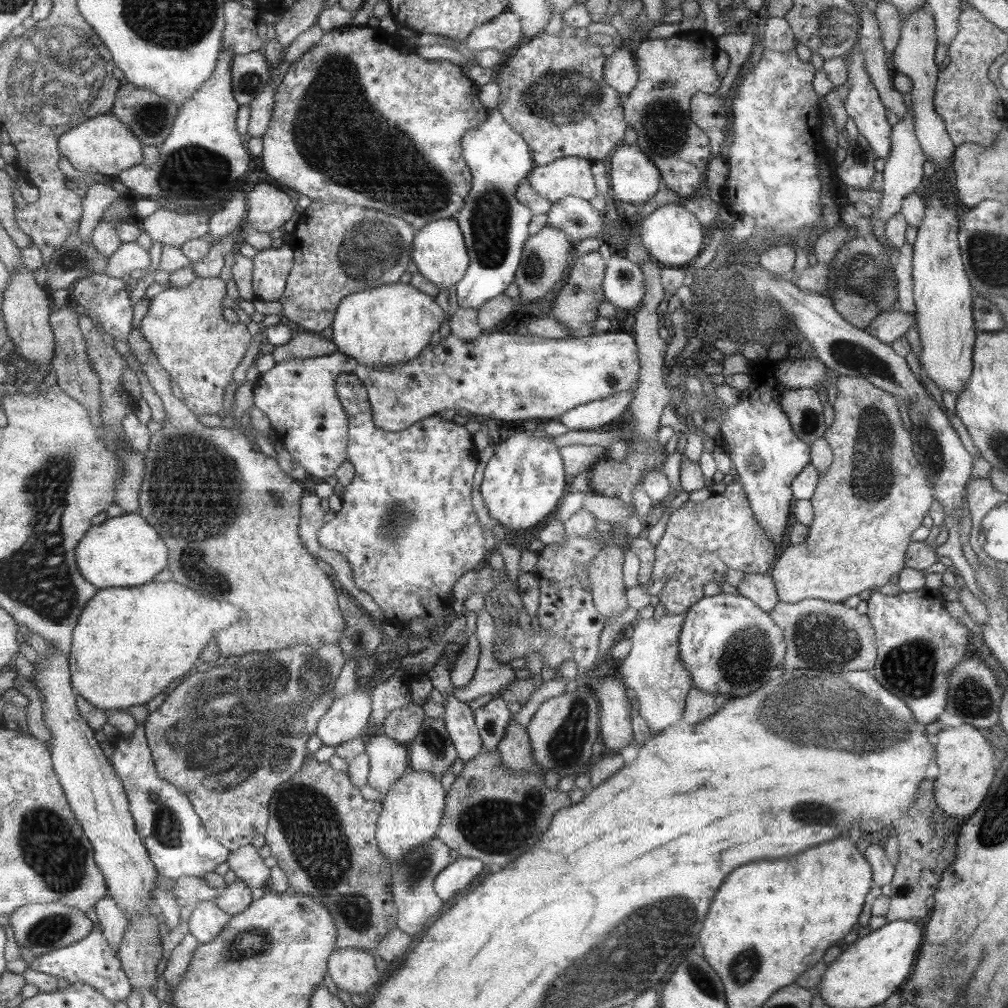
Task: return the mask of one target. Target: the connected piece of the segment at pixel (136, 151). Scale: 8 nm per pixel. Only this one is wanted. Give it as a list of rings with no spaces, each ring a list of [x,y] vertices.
[[[112,112],[85,121],[60,138],[60,152],[79,172],[98,172],[111,177],[142,165],[143,146],[140,137],[135,136],[132,129]]]

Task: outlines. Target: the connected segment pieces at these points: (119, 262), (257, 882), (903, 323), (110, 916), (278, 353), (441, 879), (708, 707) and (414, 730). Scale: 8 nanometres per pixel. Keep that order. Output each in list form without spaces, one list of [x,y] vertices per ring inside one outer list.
[[[124,243],[109,260],[106,273],[113,278],[127,279],[138,269],[151,264],[151,254],[137,243]]]
[[[248,844],[232,852],[228,864],[238,880],[246,882],[253,890],[269,888],[271,868],[265,866],[265,860],[259,856],[259,849]]]
[[[900,311],[883,312],[867,326],[867,333],[879,339],[879,342],[891,345],[893,340],[904,336],[913,324],[913,315]]]
[[[110,894],[96,904],[96,914],[108,944],[111,944],[111,947],[119,953],[123,939],[131,925],[130,920]]]
[[[312,332],[295,335],[291,342],[275,346],[272,355],[277,363],[294,358],[320,357],[336,353],[337,347],[332,339],[325,339],[321,334]]]
[[[459,856],[454,864],[436,878],[434,887],[437,894],[444,902],[449,902],[485,870],[483,867],[484,863],[481,860]]]
[[[693,685],[685,697],[684,721],[689,725],[701,723],[702,720],[715,714],[726,702],[724,694],[718,692],[701,692]]]
[[[416,703],[396,710],[388,716],[383,732],[397,743],[410,746],[419,737],[419,730],[426,719],[426,710]]]

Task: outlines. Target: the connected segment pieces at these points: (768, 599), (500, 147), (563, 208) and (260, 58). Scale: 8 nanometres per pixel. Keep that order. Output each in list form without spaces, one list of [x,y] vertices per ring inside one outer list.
[[[769,572],[765,574],[744,574],[739,585],[736,586],[739,595],[748,597],[753,604],[764,609],[766,613],[773,610],[773,607],[779,602],[776,593],[776,585]]]
[[[499,107],[489,111],[489,118],[481,126],[472,128],[463,139],[465,158],[472,168],[474,179],[465,208],[456,216],[464,232],[471,262],[465,279],[457,284],[457,302],[459,308],[471,308],[477,311],[489,300],[501,296],[515,283],[525,253],[525,246],[531,237],[529,224],[533,220],[532,209],[528,205],[521,204],[519,197],[516,196],[520,184],[527,180],[535,168],[536,162],[532,155],[532,148],[528,141],[508,123],[508,120],[505,120]]]
[[[568,196],[554,203],[547,218],[548,226],[564,230],[574,243],[595,237],[602,224],[601,213],[579,196]]]
[[[263,51],[233,59],[232,83],[239,104],[250,105],[272,82],[272,69]]]

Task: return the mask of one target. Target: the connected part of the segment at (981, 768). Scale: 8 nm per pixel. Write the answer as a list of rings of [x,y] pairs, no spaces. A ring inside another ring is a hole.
[[[969,724],[942,729],[934,739],[935,760],[939,766],[939,775],[935,780],[935,788],[933,788],[936,804],[940,808],[945,808],[949,816],[969,816],[971,812],[975,812],[975,808],[985,798],[987,788],[993,780],[993,774],[996,774],[991,744]]]

